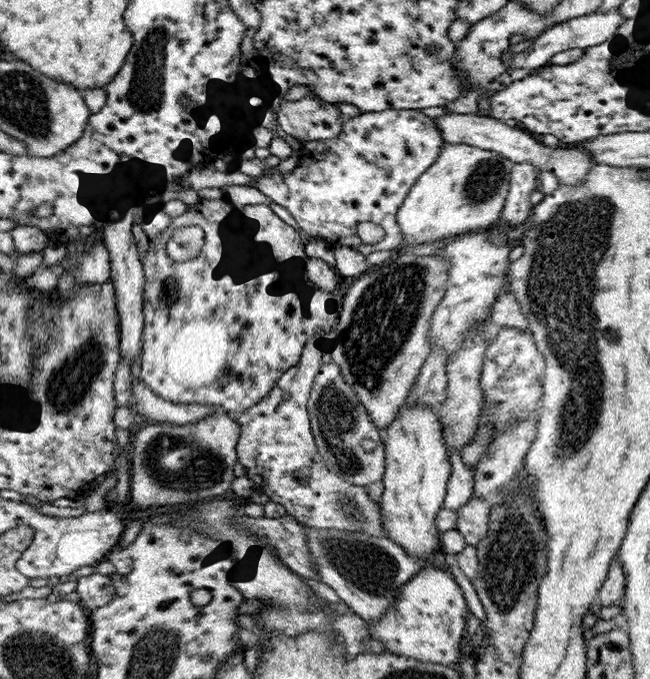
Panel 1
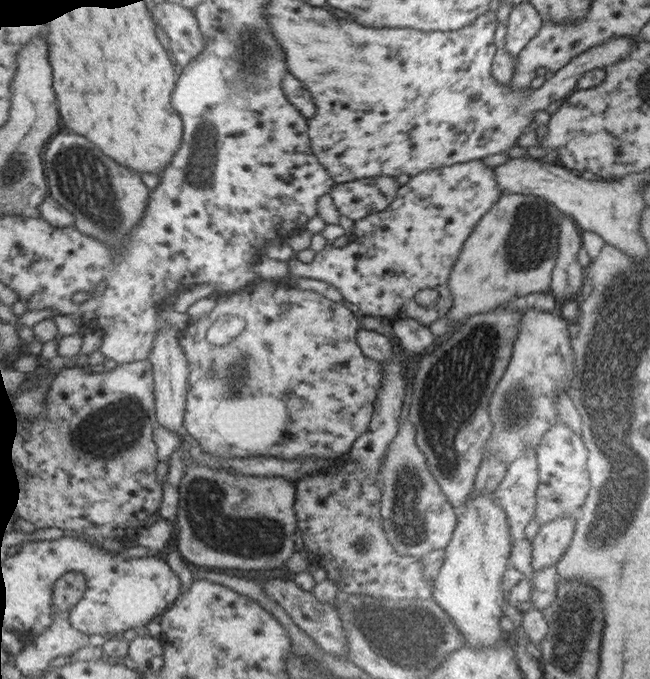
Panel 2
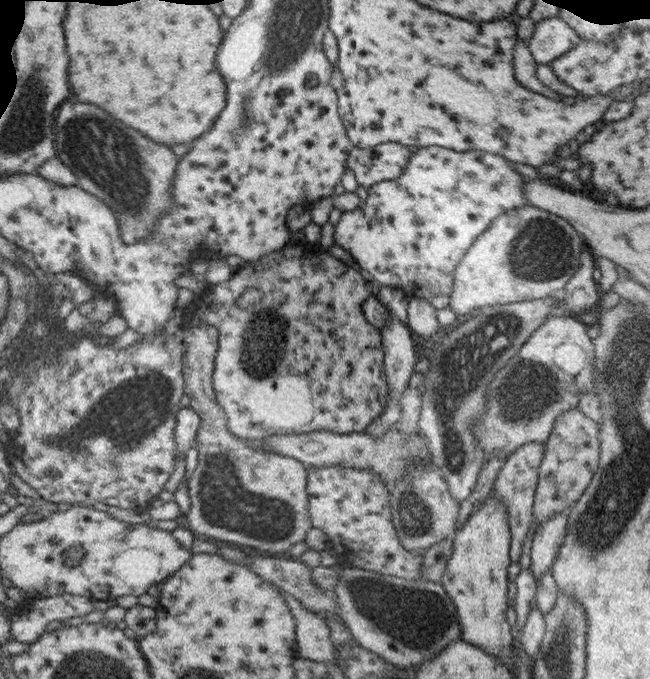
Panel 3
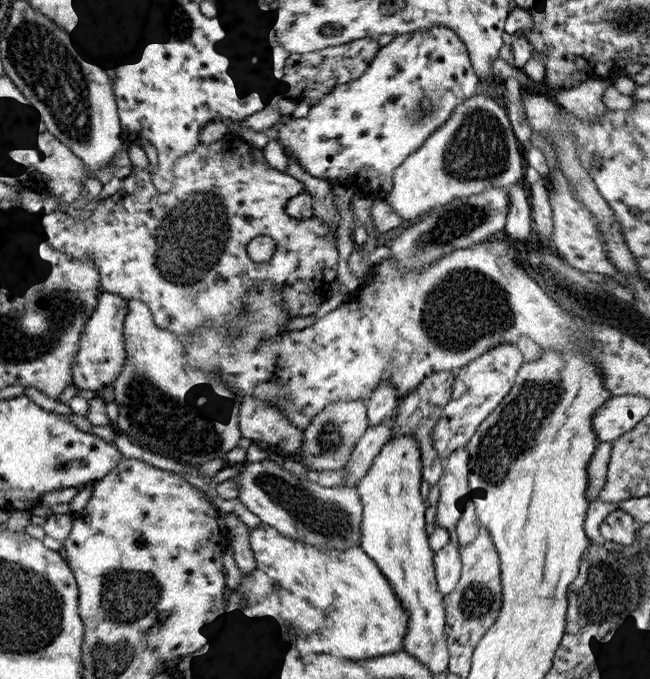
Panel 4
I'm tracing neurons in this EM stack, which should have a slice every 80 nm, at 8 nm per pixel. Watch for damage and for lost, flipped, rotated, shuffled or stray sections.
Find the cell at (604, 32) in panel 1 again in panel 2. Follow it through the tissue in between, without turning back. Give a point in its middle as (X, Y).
(405, 105)

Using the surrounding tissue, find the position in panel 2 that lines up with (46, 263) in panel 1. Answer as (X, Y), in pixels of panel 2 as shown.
(90, 344)

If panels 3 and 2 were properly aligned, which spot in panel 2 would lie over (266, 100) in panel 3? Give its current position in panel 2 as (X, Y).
(220, 141)

